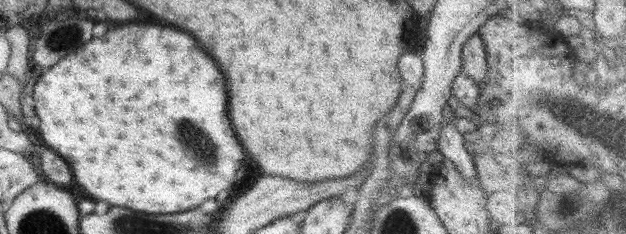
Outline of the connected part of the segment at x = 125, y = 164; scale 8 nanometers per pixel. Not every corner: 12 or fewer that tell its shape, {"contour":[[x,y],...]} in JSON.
{"contour":[[126,24],[34,86],[44,144],[148,214],[235,188],[224,76]]}

